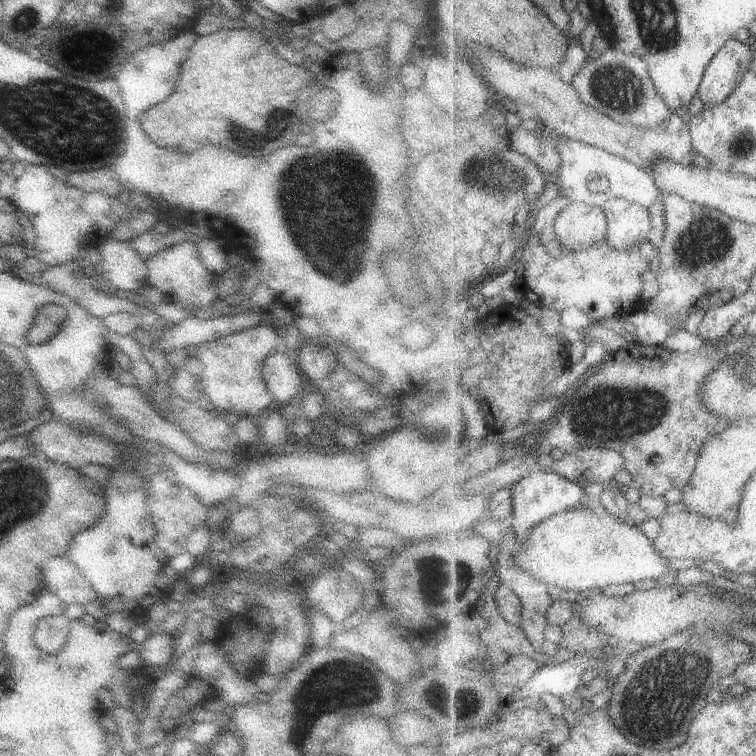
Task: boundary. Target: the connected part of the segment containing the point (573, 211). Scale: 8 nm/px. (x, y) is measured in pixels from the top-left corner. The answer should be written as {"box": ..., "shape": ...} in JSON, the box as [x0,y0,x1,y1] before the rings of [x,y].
{"box":[556,200,609,251],"shape":[[[573,200],[556,222],[558,238],[572,251],[585,251],[609,236],[609,217],[605,208]]]}

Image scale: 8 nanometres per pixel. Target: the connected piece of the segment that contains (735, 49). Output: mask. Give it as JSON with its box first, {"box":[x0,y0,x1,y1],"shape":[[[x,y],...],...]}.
{"box":[698,37,754,107],"shape":[[[734,37],[714,57],[698,93],[708,107],[722,104],[741,86],[752,68],[754,53],[750,45]]]}

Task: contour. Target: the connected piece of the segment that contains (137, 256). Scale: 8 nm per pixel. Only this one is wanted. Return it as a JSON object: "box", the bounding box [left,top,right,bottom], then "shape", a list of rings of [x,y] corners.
{"box":[97,238,147,292],"shape":[[[108,238],[97,247],[99,272],[115,290],[136,292],[147,282],[147,264],[131,240]]]}

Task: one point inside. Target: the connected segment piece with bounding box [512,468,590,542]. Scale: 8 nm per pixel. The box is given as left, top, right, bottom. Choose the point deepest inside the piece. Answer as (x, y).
(542, 494)

